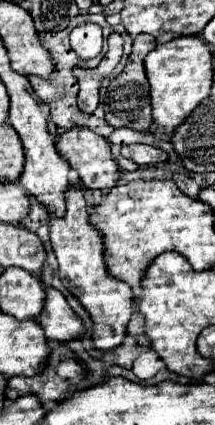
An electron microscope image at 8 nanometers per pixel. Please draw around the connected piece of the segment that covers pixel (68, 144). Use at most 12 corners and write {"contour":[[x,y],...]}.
{"contour":[[68,130],[56,146],[84,188],[96,174],[122,174],[110,142],[92,130]]}

